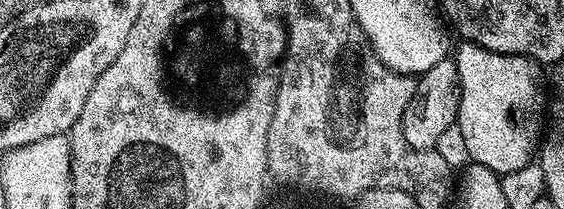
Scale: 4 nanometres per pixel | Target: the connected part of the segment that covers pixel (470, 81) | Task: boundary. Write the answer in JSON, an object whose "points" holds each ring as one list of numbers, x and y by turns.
{"points":[[459,42,452,58,458,70,458,122,460,134,468,145,473,162,492,169,499,177,524,169,535,158,544,131,544,116,548,111,548,95,542,91,543,68,526,55,509,55,484,49,478,43]]}

